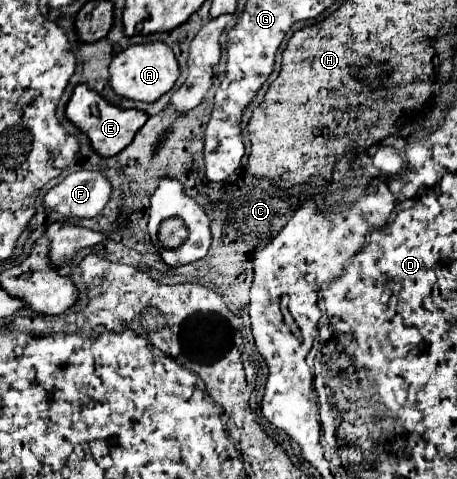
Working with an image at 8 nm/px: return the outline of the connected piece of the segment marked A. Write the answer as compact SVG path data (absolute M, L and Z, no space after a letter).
M148 42L148 44L132 44L126 50L122 50L110 64L110 84L116 90L116 94L140 100L140 102L154 102L168 90L172 90L174 82L180 76L178 60L172 52L172 48L164 42Z

